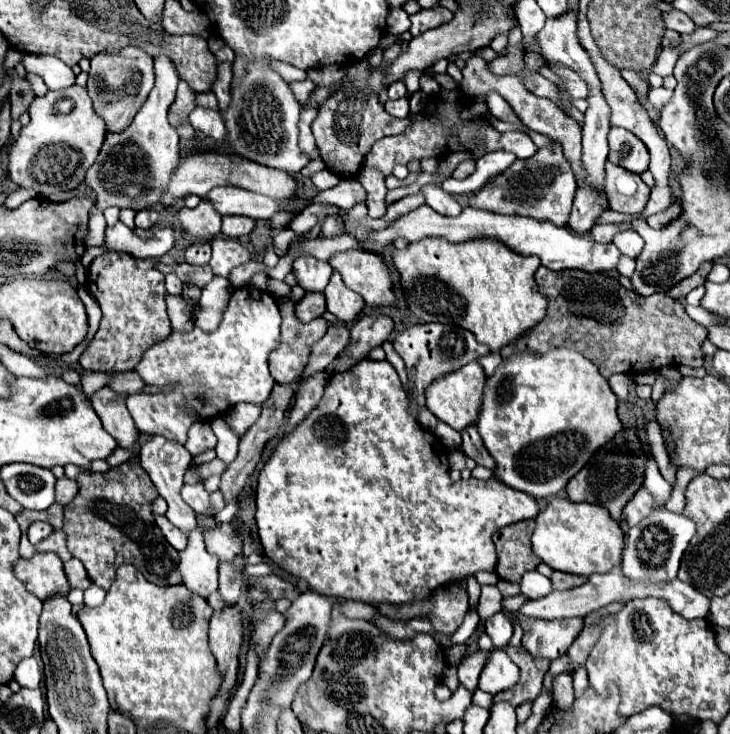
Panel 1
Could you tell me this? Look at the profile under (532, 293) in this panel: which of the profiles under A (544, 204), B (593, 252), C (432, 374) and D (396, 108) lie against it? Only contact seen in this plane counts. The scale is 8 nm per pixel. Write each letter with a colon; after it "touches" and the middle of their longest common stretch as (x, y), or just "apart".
A: apart
B: touches (480, 239)
C: touches (462, 328)
D: apart

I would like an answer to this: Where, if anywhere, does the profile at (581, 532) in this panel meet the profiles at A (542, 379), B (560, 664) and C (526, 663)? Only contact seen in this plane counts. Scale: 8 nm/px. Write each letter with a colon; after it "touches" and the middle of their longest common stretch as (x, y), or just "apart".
A: touches (553, 497)
B: apart
C: apart

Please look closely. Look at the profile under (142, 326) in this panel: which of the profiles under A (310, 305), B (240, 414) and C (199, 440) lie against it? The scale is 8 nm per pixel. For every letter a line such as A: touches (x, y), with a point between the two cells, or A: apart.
A: apart
B: apart
C: apart

